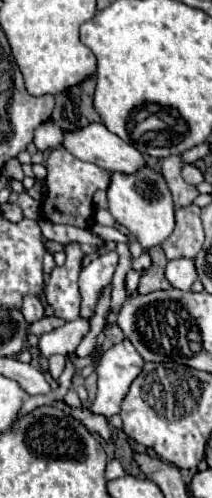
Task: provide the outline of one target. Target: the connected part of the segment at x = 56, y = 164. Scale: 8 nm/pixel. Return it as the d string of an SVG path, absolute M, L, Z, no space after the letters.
M65 147L53 149L49 159L45 161L45 167L47 167L47 179L45 179L47 199L43 203L45 217L53 223L87 229L93 223L93 193L97 189L107 189L111 173L97 167L95 163L87 163L73 157Z

